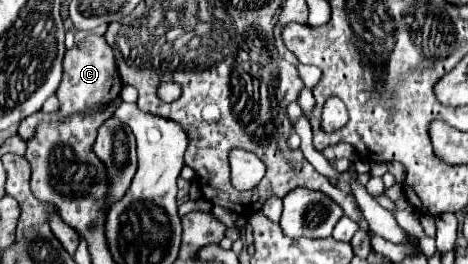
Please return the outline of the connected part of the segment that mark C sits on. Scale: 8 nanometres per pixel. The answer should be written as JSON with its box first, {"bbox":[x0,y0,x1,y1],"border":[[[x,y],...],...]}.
{"bbox":[18,34,122,140],"border":[[[90,34],[84,40],[80,40],[74,48],[70,48],[64,56],[64,76],[62,76],[62,84],[56,92],[56,96],[60,100],[60,110],[54,114],[36,112],[36,114],[28,116],[20,124],[18,134],[24,140],[30,140],[30,138],[34,138],[34,128],[40,122],[60,122],[60,120],[70,118],[72,114],[92,114],[92,112],[96,112],[96,106],[108,106],[110,102],[114,102],[120,96],[120,90],[122,90],[122,80],[116,72],[112,48],[106,44],[106,40],[102,36]]]}

